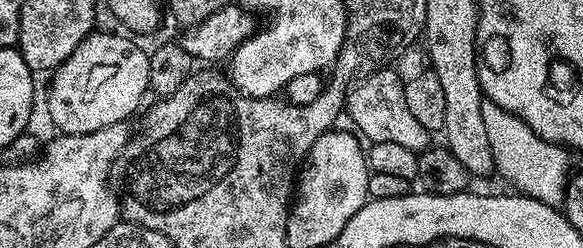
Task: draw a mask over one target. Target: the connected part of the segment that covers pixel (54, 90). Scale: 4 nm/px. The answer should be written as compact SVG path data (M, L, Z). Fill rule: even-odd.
M99 31L89 33L51 74L48 117L60 128L57 130L61 134L93 133L119 121L128 121L144 93L149 92L149 50L135 45L131 36L123 36Z

